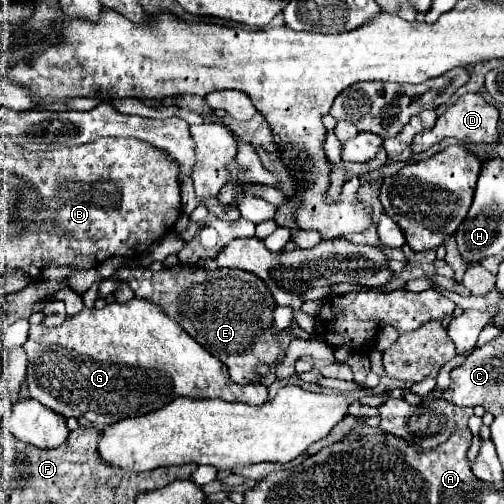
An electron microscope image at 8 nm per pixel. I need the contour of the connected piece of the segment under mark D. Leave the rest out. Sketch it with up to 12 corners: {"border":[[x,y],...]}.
{"border":[[465,93],[419,133],[421,153],[445,137],[495,143],[499,111],[477,93]]}

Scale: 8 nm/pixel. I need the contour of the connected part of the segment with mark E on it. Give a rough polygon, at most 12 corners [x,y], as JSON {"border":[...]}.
{"border":[[129,269],[151,299],[227,365],[261,383],[279,363],[269,287],[241,269]]}

